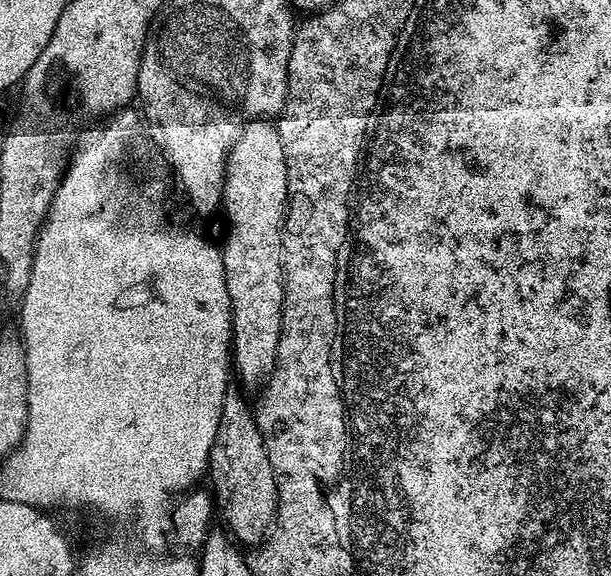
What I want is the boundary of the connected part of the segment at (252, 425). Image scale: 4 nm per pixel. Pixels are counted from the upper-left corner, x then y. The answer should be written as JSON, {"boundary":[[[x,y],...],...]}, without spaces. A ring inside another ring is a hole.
{"boundary":[[[227,387],[224,402],[220,410],[220,426],[216,430],[216,438],[212,442],[210,462],[208,465],[209,487],[212,489],[212,500],[215,511],[223,520],[221,523],[227,533],[241,545],[256,546],[265,539],[265,535],[273,525],[274,515],[278,507],[278,483],[272,470],[272,462],[268,462],[268,450],[264,446],[264,438],[258,429],[258,417],[255,411],[246,405],[247,393],[241,387]]]}

